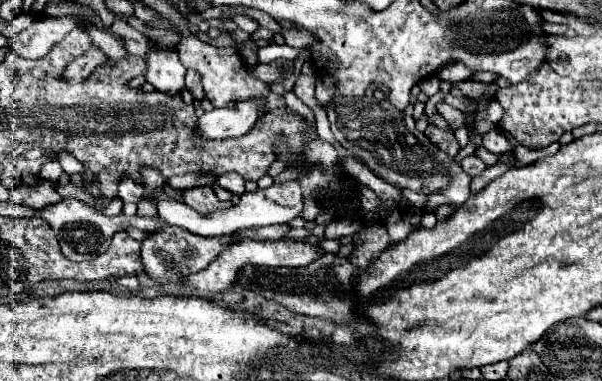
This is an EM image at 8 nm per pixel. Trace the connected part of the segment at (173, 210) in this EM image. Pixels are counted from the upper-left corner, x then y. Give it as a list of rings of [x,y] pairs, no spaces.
[[[292,180],[292,182],[284,182],[282,186],[270,186],[266,190],[245,191],[240,196],[240,202],[228,210],[220,210],[208,216],[198,214],[196,210],[192,210],[190,206],[176,202],[172,198],[166,198],[164,190],[156,190],[156,200],[158,200],[158,216],[162,220],[166,220],[172,226],[180,226],[186,228],[194,234],[200,236],[224,236],[224,234],[232,234],[236,230],[242,228],[252,228],[252,226],[266,226],[266,224],[286,224],[290,220],[294,220],[296,216],[300,216],[302,212],[302,190],[300,186]]]

